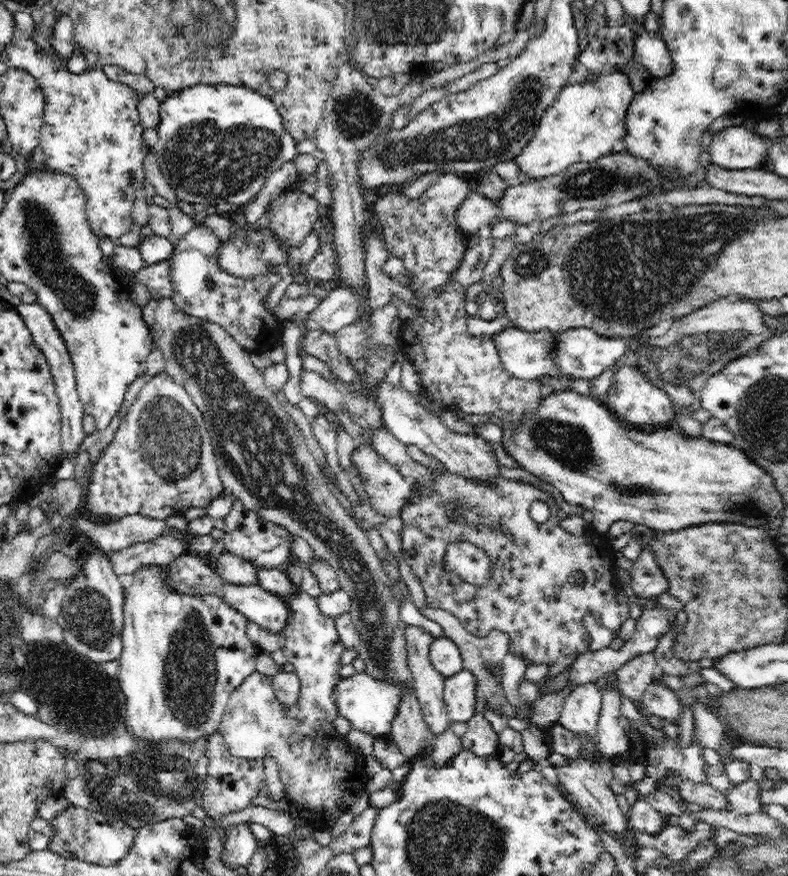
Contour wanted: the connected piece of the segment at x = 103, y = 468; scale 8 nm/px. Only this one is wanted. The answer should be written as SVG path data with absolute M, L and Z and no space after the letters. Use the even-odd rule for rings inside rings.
M165 370L148 377L146 384L127 408L126 415L114 438L93 465L92 481L89 483L85 501L77 513L87 510L91 516L142 515L156 520L172 520L172 516L184 517L190 508L204 508L212 498L220 496L226 488L219 478L214 457L211 432L204 423L202 411L179 382Z

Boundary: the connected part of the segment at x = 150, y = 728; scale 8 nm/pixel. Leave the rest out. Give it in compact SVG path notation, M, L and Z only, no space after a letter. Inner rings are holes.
M159 564L141 565L136 572L132 573L132 584L125 589L124 604L123 604L123 631L121 634L121 643L123 650L119 658L119 676L116 680L120 680L120 689L124 694L126 709L126 723L121 731L132 735L133 738L158 744L158 742L170 742L170 740L180 740L181 742L196 742L202 740L211 733L216 733L222 723L224 714L227 712L227 705L231 695L239 688L252 672L256 672L256 658L261 652L248 635L246 628L248 626L247 616L238 612L236 608L224 601L222 597L216 595L203 594L192 595L178 593L176 589L172 589L170 585L166 585L166 575L162 573L162 567Z

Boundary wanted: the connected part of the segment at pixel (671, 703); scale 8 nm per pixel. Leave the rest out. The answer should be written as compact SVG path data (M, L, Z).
M652 680L644 692L642 703L650 715L656 715L670 723L681 725L680 714L683 712L683 705L676 692L668 688L664 682L658 684Z

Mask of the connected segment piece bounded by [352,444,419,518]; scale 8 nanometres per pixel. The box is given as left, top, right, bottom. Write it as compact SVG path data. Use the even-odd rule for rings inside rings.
M359 444L358 448L352 452L352 463L355 465L362 481L365 491L370 498L371 506L382 516L400 516L400 512L408 503L414 502L414 498L419 495L415 484L410 484L406 478L400 474L387 460L384 460L376 450L370 446Z

